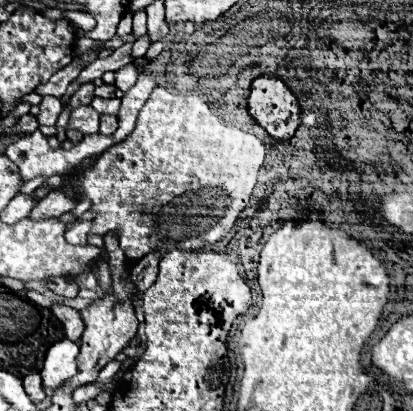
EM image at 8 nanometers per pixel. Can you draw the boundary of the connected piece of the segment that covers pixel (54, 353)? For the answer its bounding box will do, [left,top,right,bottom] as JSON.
[40,338,78,392]

